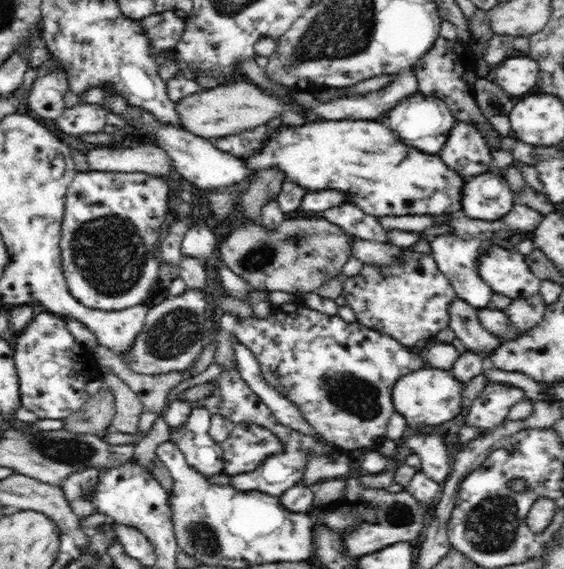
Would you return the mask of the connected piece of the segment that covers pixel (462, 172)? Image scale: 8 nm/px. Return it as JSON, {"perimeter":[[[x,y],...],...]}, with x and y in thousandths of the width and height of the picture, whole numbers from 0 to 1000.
{"perimeter":[[[807,213],[777,272],[812,308],[835,313],[871,301],[876,269],[840,221]]]}

